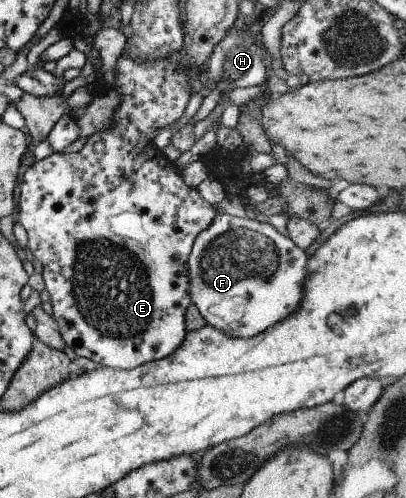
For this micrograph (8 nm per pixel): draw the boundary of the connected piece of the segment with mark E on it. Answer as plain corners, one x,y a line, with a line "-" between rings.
127,54
117,58
114,66
114,79
111,90
119,96
119,103
112,114
112,125
109,129
101,129
91,132
82,148
74,154
59,155
52,154
33,164
23,172
19,184
19,198
17,198
17,222
23,226
26,232
26,247
37,262
41,262
41,278
45,290
49,294
49,303
52,308
59,336
66,346
69,346
77,357
81,357
95,364
112,369
129,370
141,366
146,362
161,360
169,354
173,354
179,344
185,338
185,311
189,306
190,298
188,293
187,257
190,253
194,238
205,230
216,215
216,209
208,204
197,193
196,188
189,188
181,180
180,170
165,159
162,151
157,147
153,148
151,142
161,128
175,123
183,114
191,91
195,88
195,76
191,70
184,69
175,63
172,58
159,58
159,60
131,60

